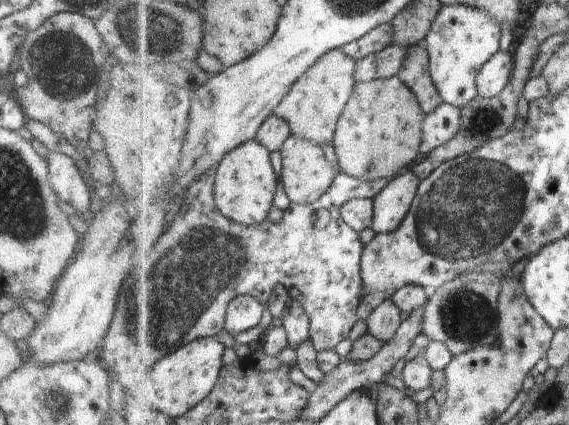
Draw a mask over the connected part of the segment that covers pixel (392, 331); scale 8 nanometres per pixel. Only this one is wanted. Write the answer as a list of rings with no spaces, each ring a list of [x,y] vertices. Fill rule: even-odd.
[[[392,298],[386,299],[377,309],[375,309],[368,318],[369,331],[378,338],[381,338],[385,344],[394,339],[399,331],[402,320],[402,309],[394,302]]]

